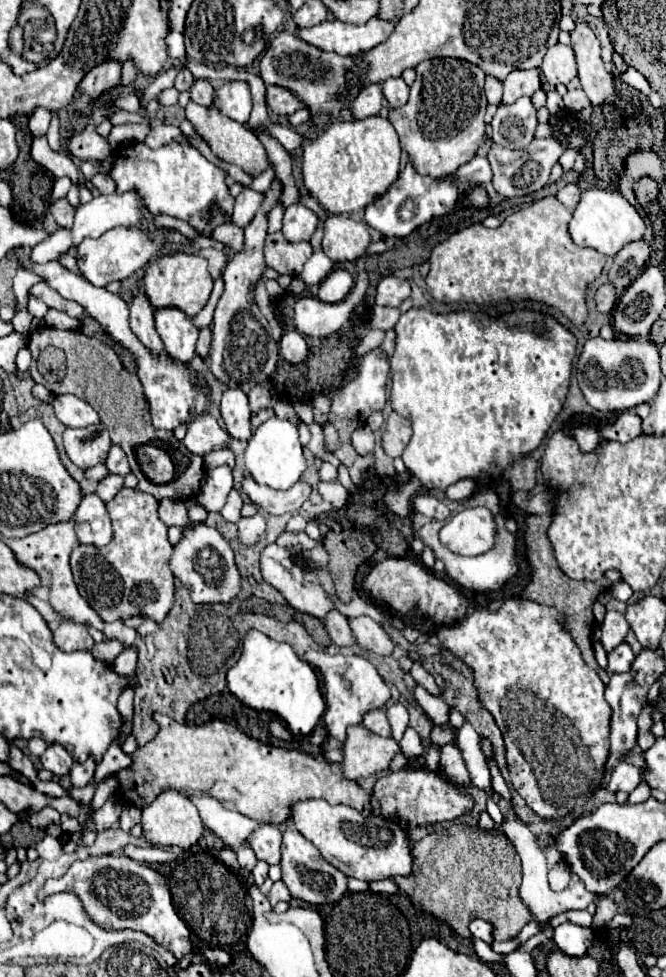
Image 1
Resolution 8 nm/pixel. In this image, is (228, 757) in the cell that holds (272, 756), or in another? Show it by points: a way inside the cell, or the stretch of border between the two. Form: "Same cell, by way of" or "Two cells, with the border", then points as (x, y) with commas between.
Same cell, by way of (251, 757)

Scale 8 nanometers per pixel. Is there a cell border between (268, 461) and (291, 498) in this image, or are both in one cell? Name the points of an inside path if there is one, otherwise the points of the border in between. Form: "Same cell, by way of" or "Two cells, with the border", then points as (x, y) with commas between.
Two cells, with the border (247, 474), (250, 474), (254, 481), (257, 481), (260, 485), (266, 485), (266, 487), (277, 490), (291, 489), (302, 478)

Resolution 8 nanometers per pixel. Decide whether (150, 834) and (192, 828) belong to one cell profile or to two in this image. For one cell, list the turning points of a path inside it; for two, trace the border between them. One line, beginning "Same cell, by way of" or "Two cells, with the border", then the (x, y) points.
Same cell, by way of (171, 828)

